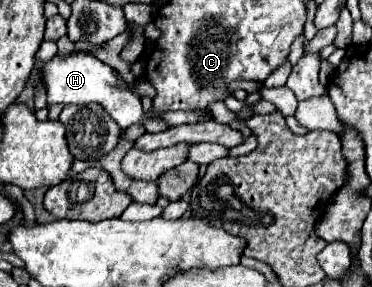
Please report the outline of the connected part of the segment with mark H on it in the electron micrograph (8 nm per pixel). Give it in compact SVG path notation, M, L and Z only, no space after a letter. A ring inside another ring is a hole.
M79 52L67 58L53 56L49 62L43 64L43 82L47 88L47 102L49 104L91 104L97 102L109 112L109 116L117 122L121 132L125 132L131 124L137 124L145 118L145 112L141 108L139 96L121 86L119 78L113 74L113 70L99 62L95 56Z

